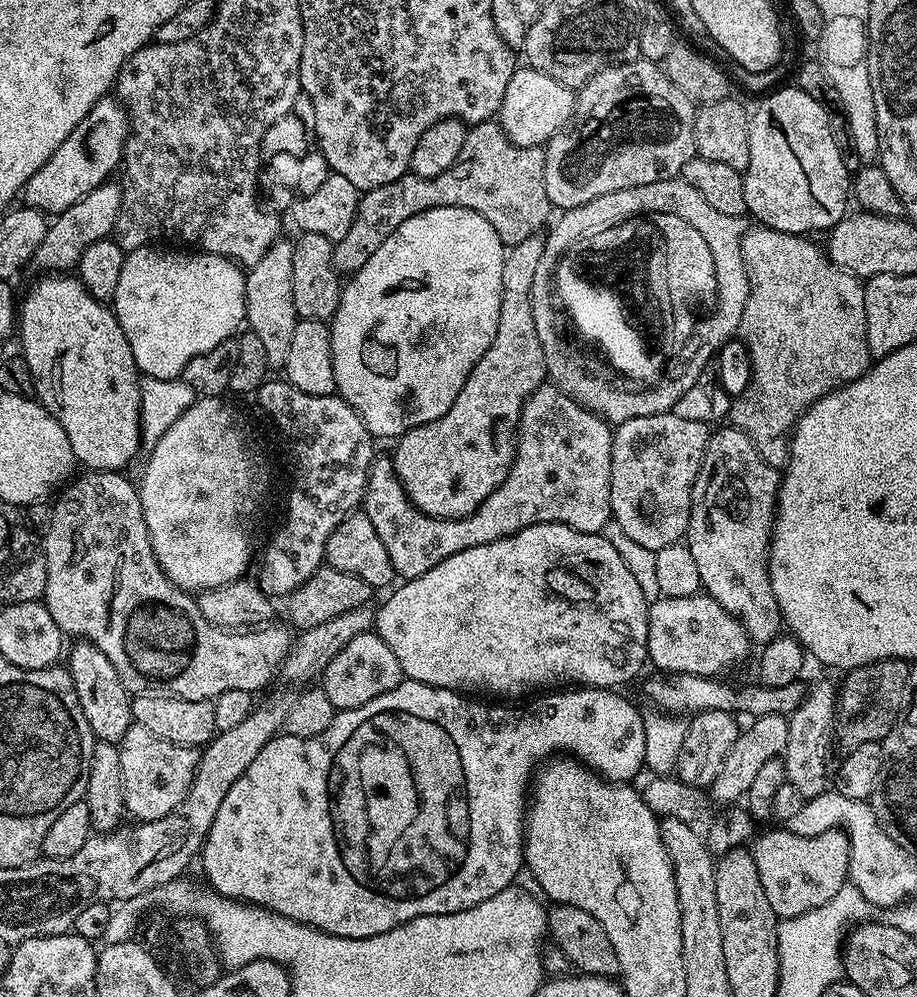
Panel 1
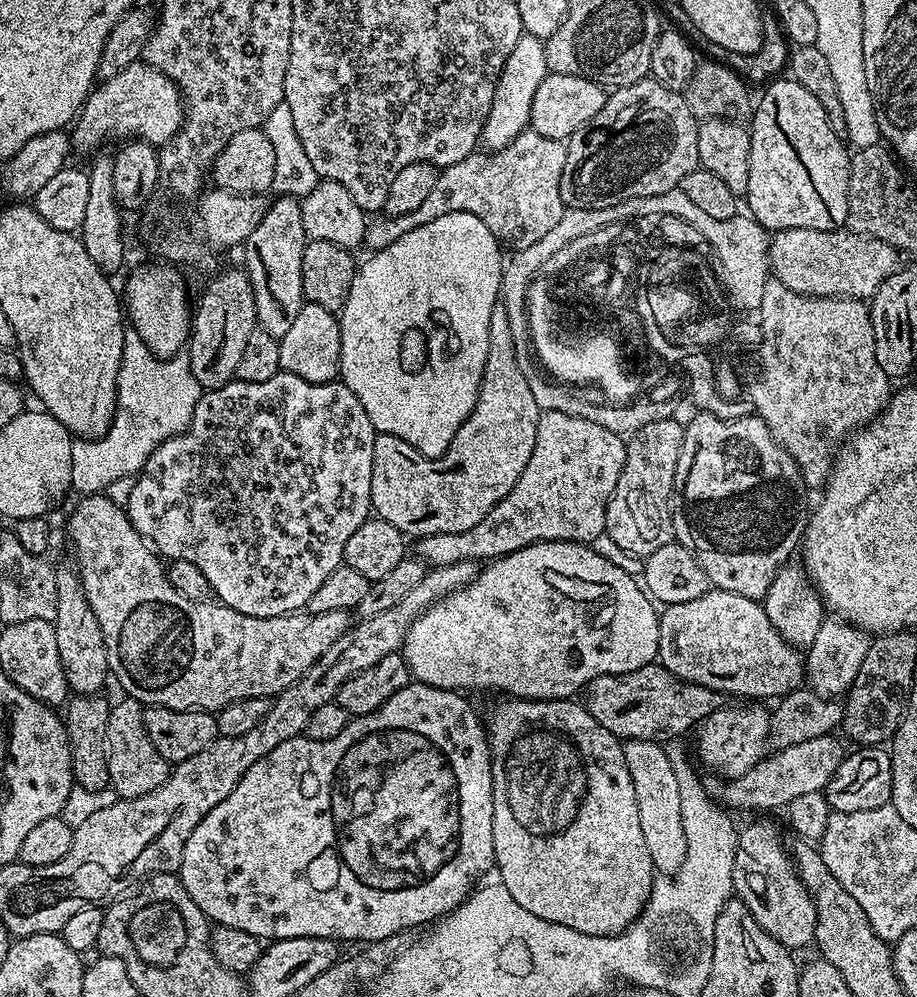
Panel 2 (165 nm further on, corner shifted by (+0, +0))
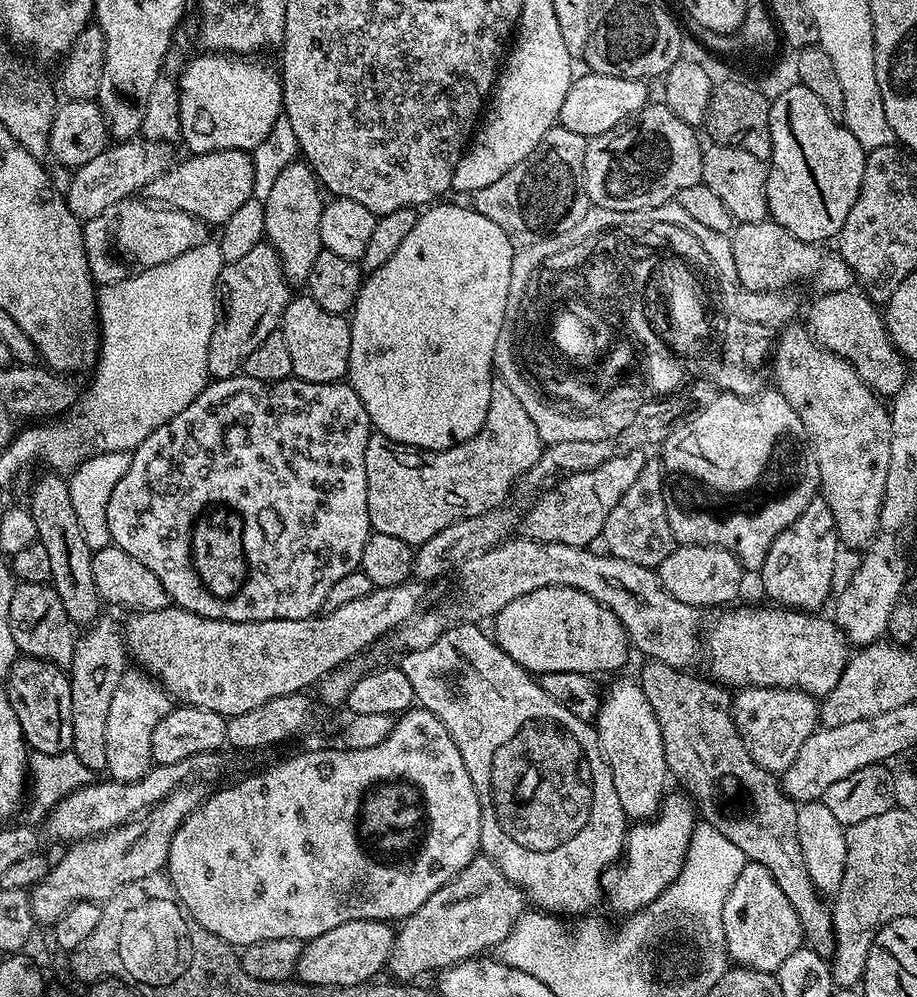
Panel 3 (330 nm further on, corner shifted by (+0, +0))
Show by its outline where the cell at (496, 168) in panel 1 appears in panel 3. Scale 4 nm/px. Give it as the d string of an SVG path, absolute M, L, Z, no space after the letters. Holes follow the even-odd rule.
M554 127L546 130L542 142L532 153L489 188L475 193L474 207L478 214L502 226L513 245L533 244L549 236L578 226L589 210L584 185L584 159L588 140L574 130Z

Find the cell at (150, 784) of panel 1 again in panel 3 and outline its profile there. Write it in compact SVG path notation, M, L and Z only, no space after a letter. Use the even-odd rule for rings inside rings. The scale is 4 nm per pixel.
M125 670L114 689L114 699L110 701L110 715L106 717L106 772L111 779L129 784L140 780L154 766L150 754L150 738L154 726L174 706L173 697L164 691L159 680L143 670Z

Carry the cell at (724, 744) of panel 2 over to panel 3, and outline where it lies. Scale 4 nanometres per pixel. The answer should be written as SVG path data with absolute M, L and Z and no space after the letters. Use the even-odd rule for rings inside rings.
M741 688L732 696L732 717L750 758L767 772L783 774L806 738L818 731L820 705L817 697L797 688Z

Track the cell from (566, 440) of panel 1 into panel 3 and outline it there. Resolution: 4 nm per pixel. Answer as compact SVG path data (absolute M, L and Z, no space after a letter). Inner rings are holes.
M630 450L630 454L610 458L610 462L602 462L602 466L598 466L594 470L573 472L557 480L548 491L540 493L531 501L530 507L532 509L529 512L525 511L523 513L523 535L530 540L562 542L566 546L586 548L590 542L594 542L594 538L602 535L606 526L606 518L610 518L610 510L614 510L614 506L618 506L618 498L622 498L622 494L626 494L626 490L630 490L630 486L634 486L635 480L638 479L638 474L642 474L644 463L646 463L646 456L643 451Z

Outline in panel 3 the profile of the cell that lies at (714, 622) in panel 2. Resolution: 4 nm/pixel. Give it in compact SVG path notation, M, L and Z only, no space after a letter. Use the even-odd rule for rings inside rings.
M783 606L735 608L721 611L702 636L702 660L708 663L707 675L717 684L729 690L797 688L817 698L828 696L838 686L850 659L850 645L835 619Z

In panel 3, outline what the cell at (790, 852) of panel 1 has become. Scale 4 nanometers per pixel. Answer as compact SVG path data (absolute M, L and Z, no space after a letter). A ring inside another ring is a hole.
M747 861L723 906L723 932L729 959L741 967L775 973L795 950L803 947L804 931L786 894L760 863Z

